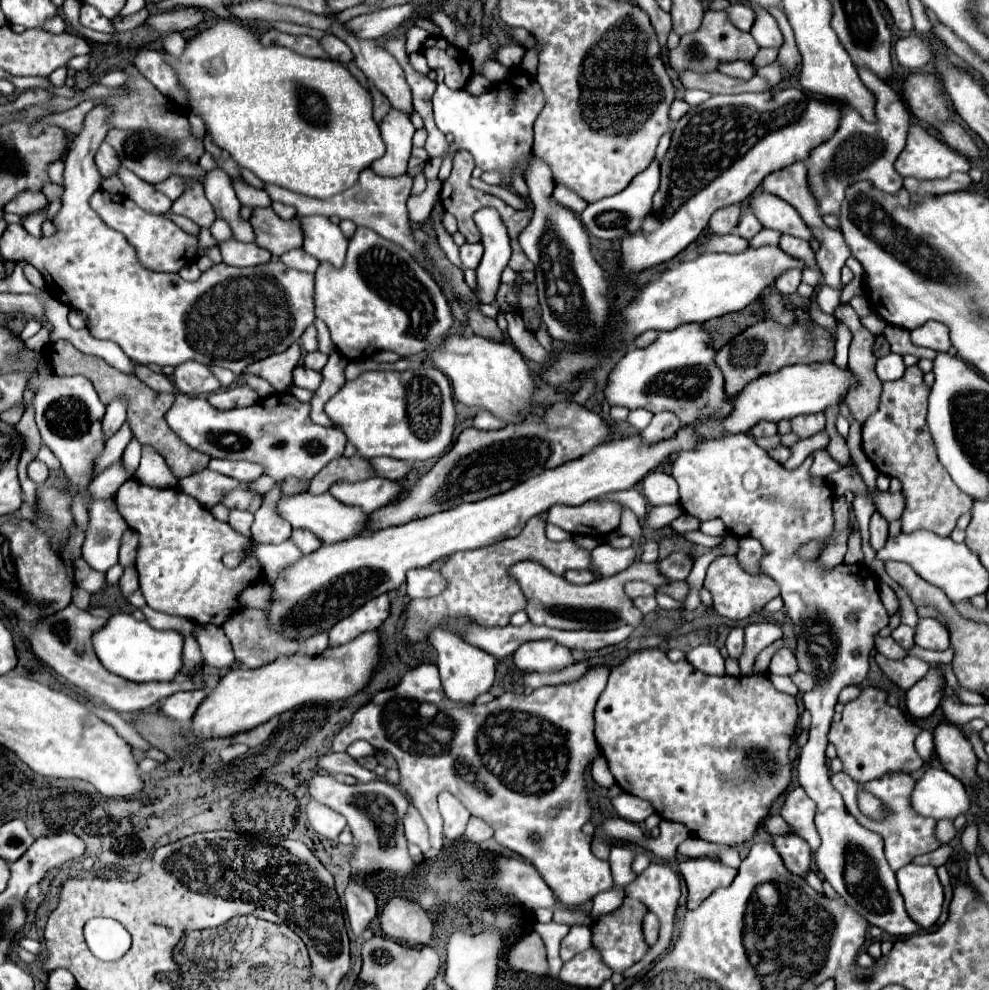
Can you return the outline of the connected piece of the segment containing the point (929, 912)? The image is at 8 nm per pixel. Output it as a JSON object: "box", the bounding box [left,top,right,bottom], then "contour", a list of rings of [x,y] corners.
{"box":[896,864,942,928],"contour":[[[908,864],[896,872],[906,912],[922,928],[930,928],[942,912],[942,884],[934,866]]]}

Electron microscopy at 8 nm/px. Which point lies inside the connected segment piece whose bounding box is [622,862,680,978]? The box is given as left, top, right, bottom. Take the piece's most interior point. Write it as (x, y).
(658, 887)

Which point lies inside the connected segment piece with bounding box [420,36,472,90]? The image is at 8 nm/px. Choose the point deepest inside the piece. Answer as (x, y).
(439, 52)

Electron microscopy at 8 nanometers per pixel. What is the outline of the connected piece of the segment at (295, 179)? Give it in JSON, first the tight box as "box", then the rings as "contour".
{"box":[160,18,386,198],"contour":[[[222,18],[188,38],[180,58],[170,56],[166,50],[160,50],[160,54],[178,76],[178,84],[186,94],[186,108],[204,120],[212,142],[266,184],[330,198],[354,186],[358,174],[384,154],[386,146],[372,118],[370,92],[340,62],[306,58],[282,46],[260,46],[256,28]]]}

